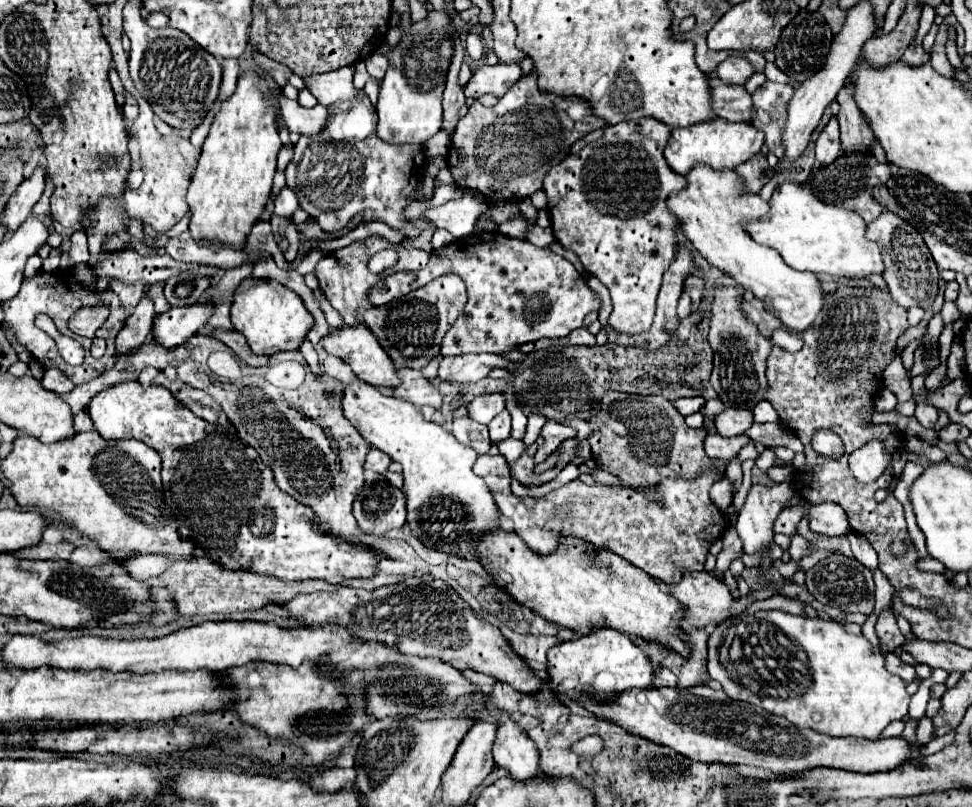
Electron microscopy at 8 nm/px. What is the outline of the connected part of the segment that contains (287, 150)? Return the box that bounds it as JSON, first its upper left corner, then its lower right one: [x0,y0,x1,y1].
[277,143,293,171]

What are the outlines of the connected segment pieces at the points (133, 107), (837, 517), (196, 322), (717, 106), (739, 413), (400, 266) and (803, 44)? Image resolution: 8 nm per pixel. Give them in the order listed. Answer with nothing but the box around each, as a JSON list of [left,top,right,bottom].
[[123,95,139,121],[809,503,851,537],[151,303,215,349],[707,73,751,121],[715,407,753,437],[385,245,429,273],[775,11,833,83]]

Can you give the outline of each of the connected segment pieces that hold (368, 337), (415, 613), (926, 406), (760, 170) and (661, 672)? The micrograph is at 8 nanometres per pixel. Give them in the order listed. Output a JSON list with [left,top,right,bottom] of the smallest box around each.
[[323,325,401,389],[285,575,541,695],[915,393,939,429],[737,149,773,193],[653,667,677,687]]

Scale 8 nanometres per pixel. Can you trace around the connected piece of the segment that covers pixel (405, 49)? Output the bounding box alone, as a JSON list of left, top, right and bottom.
[375,9,453,145]

